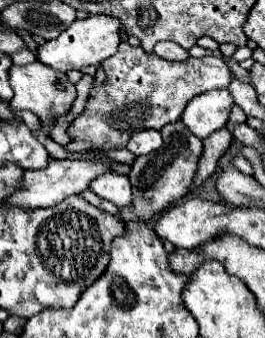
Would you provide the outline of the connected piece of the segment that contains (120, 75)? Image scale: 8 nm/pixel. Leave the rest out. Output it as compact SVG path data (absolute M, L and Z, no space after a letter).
M128 42L118 46L118 52L102 62L106 82L98 88L90 88L90 96L84 112L68 126L72 140L88 140L96 150L124 148L128 138L142 128L160 130L168 122L176 122L186 102L210 90L228 88L232 74L222 58L186 58L182 62L170 62L158 54L146 54L142 46L134 48Z

